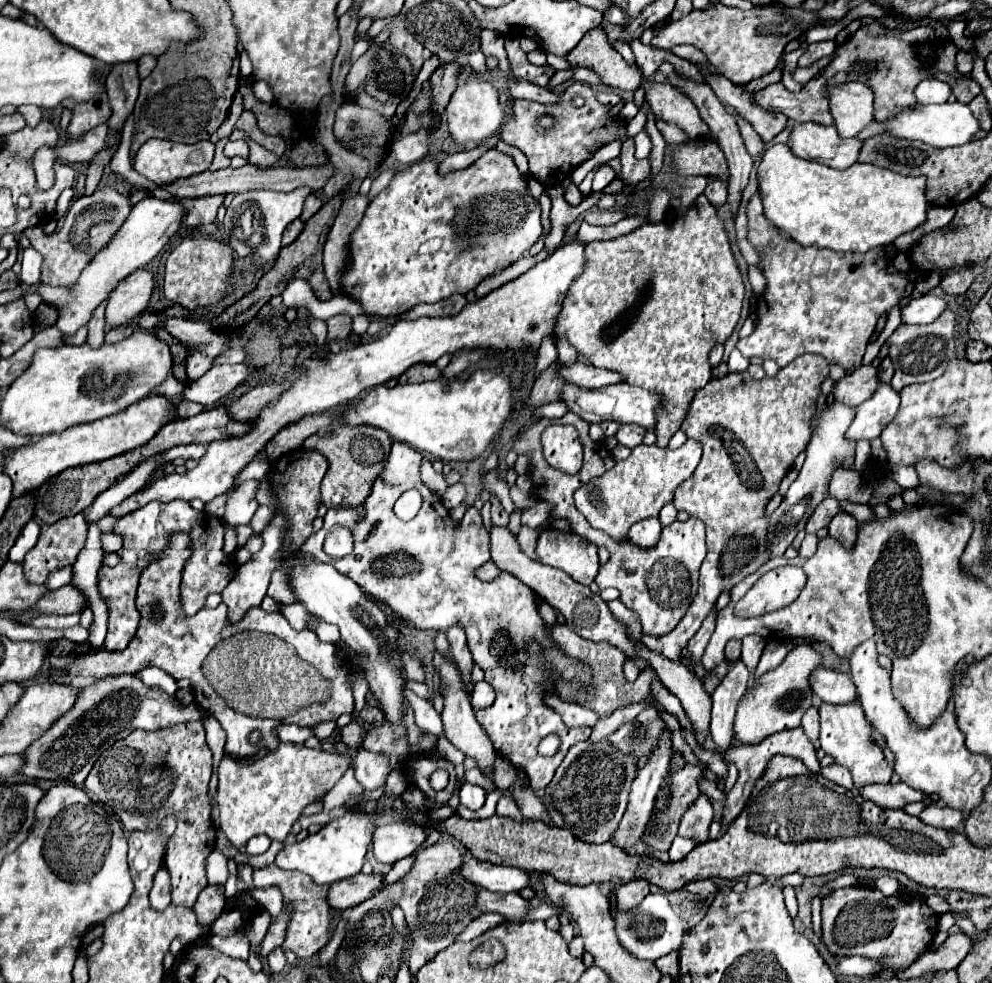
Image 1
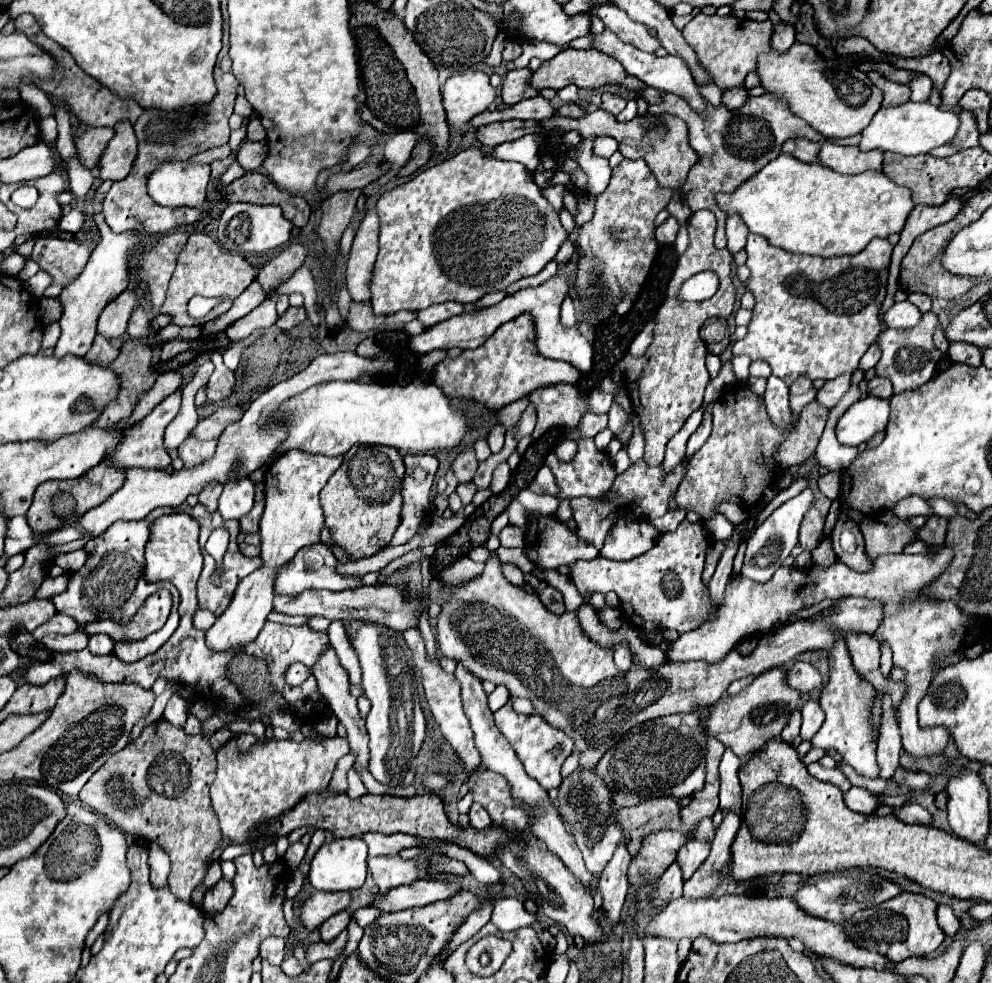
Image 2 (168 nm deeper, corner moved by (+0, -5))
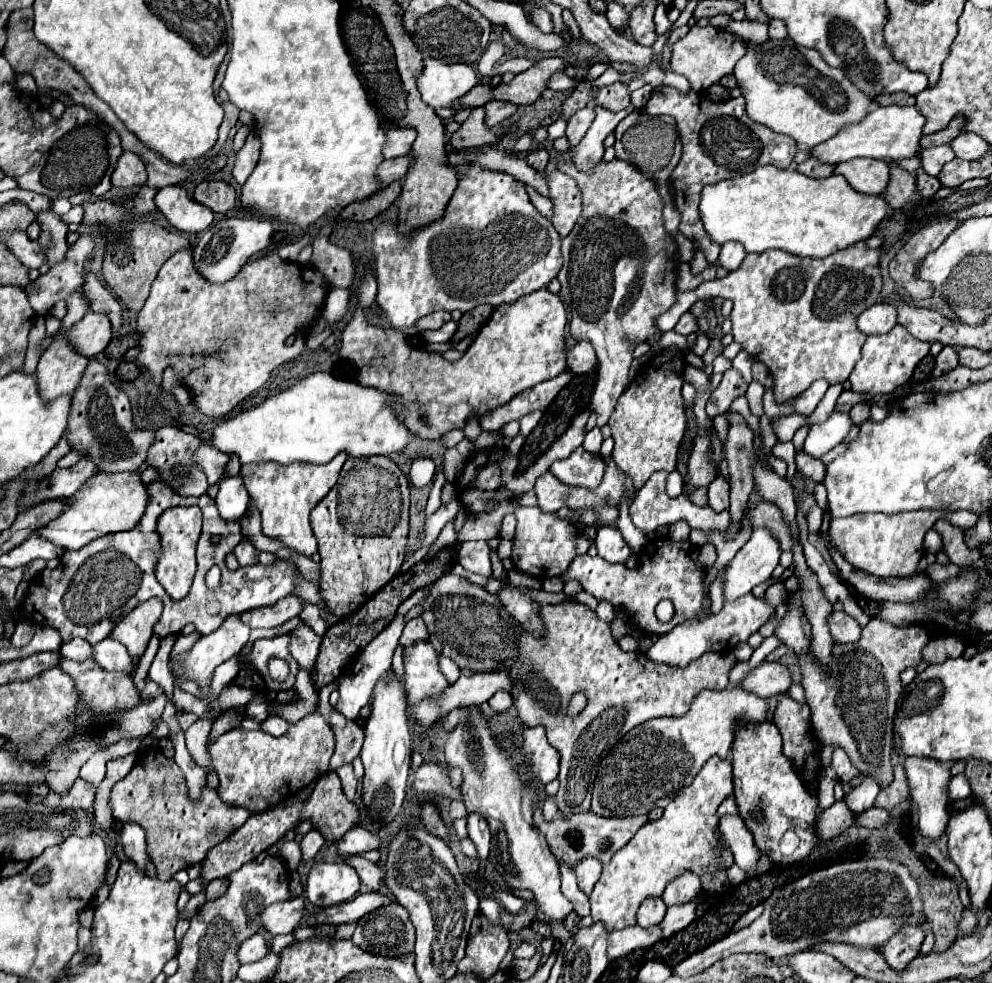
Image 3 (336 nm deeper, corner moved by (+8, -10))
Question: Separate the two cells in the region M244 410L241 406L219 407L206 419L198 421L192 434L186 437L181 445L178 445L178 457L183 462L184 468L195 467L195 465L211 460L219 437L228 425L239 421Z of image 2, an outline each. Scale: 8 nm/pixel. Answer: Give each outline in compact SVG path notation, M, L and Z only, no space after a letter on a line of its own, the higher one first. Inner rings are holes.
M241 406L219 407L206 419L198 421L197 426L193 429L193 436L203 440L219 440L226 427L239 421L244 414L244 408Z
M190 434L181 445L178 445L179 459L184 464L184 468L195 467L207 460L215 453L218 440L203 440Z

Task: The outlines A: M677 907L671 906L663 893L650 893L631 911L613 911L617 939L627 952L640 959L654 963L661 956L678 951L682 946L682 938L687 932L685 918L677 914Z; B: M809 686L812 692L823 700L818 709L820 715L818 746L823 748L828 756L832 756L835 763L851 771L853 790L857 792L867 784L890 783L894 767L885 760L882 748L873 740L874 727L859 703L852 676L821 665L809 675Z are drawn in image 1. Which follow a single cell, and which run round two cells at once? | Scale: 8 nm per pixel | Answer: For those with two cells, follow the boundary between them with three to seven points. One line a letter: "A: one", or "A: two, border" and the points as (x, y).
A: one
B: two, border (857, 699), (855, 698), (847, 703), (823, 703)

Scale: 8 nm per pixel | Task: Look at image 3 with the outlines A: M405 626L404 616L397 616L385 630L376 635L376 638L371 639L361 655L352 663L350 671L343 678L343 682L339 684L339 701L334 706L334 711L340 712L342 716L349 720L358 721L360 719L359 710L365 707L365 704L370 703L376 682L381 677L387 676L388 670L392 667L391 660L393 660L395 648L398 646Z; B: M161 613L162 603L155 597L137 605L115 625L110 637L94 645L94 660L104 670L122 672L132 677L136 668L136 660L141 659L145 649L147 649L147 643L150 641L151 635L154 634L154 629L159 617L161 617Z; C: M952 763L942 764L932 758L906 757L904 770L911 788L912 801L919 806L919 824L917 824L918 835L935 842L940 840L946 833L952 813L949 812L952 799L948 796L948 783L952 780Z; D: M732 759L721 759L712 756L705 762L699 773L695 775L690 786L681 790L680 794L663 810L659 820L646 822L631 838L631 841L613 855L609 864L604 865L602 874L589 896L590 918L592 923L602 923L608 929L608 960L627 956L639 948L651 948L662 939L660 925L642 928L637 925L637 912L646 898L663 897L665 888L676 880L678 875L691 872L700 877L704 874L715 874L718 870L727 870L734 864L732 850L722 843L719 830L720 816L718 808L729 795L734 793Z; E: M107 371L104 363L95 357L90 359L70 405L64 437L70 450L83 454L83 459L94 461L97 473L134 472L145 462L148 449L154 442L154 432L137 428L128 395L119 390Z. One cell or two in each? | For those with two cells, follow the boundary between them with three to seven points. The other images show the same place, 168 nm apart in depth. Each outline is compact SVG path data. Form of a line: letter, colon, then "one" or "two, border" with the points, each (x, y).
A: one
B: two, border (110, 636), (112, 639), (120, 641), (135, 661)
C: one
D: two, border (636, 925), (622, 927), (608, 930)
E: one

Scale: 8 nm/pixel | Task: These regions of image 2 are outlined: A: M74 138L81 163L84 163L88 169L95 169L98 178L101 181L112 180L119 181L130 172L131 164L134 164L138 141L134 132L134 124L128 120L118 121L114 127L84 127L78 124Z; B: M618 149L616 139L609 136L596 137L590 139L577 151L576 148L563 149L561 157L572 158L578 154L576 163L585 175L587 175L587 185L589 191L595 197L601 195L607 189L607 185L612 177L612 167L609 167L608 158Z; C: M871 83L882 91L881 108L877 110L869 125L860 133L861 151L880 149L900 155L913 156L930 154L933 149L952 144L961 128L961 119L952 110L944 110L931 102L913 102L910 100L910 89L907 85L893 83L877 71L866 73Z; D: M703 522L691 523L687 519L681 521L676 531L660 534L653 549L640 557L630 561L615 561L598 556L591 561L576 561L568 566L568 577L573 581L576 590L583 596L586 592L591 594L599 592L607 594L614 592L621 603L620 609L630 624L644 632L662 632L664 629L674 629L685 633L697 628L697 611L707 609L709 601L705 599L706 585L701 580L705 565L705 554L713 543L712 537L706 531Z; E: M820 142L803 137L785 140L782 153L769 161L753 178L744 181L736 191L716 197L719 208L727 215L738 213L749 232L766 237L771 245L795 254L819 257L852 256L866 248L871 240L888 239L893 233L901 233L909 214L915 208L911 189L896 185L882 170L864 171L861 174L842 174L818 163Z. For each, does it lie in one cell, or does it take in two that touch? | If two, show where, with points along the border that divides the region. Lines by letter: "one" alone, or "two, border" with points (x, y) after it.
A: two, border (112, 127), (112, 136), (100, 153), (95, 168)
B: two, border (593, 139), (591, 150), (595, 154), (607, 158)
C: two, border (909, 100), (907, 99), (901, 104), (881, 108)
D: one
E: two, border (782, 152), (791, 154), (801, 160), (816, 161)

